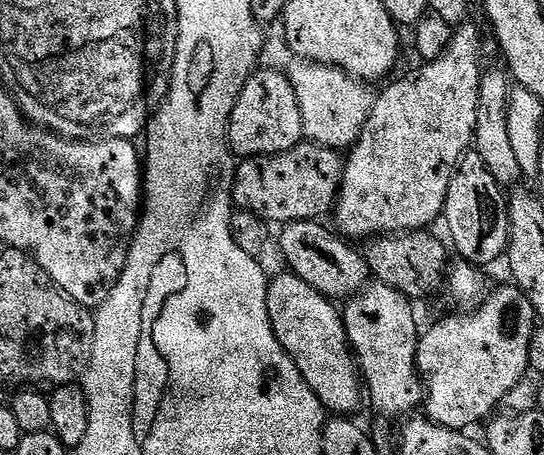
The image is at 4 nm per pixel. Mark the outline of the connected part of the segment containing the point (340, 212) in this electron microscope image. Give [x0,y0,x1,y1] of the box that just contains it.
[332,22,484,241]

